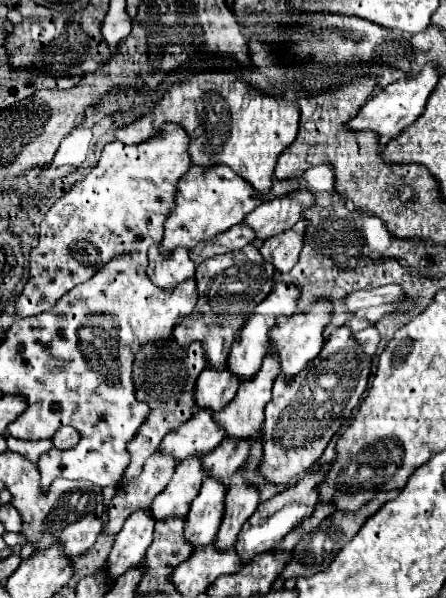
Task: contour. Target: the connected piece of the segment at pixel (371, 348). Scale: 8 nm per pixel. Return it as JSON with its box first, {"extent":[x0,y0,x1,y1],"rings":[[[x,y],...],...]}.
{"extent":[356,328,380,356],"rings":[[[366,328],[366,330],[358,332],[356,336],[358,336],[360,346],[366,348],[366,354],[374,356],[374,354],[376,354],[376,348],[378,348],[378,344],[380,344],[380,334],[378,334],[378,330],[376,330],[376,328]]]}

